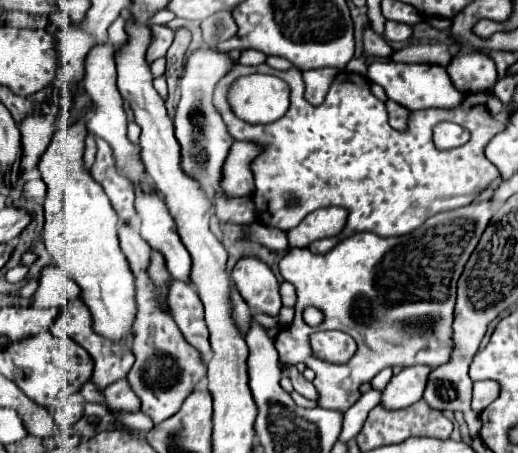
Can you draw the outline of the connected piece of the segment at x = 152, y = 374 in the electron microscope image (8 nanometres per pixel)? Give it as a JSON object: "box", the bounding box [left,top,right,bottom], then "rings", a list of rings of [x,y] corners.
{"box":[118,225,206,423],"rings":[[[122,225],[118,237],[120,247],[136,277],[136,303],[138,303],[138,315],[134,321],[134,335],[132,335],[132,351],[136,355],[136,363],[128,373],[128,383],[140,399],[140,411],[146,413],[154,423],[162,423],[182,407],[184,399],[194,391],[196,381],[206,377],[206,365],[200,353],[184,341],[176,321],[172,319],[168,309],[162,307],[158,299],[154,281],[148,275],[152,249],[140,237],[138,229],[134,229],[132,225]]]}

